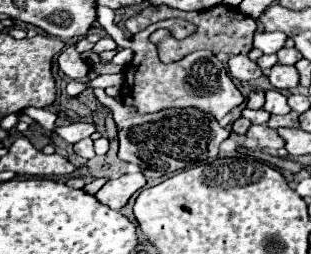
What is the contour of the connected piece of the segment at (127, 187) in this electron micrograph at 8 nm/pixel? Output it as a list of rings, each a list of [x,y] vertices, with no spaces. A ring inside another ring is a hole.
[[[135,173],[135,175],[123,175],[123,177],[117,177],[117,179],[111,179],[107,181],[97,193],[97,201],[101,201],[103,205],[111,207],[111,209],[121,209],[129,197],[139,191],[143,185],[146,184],[146,178],[143,177],[143,173]]]

